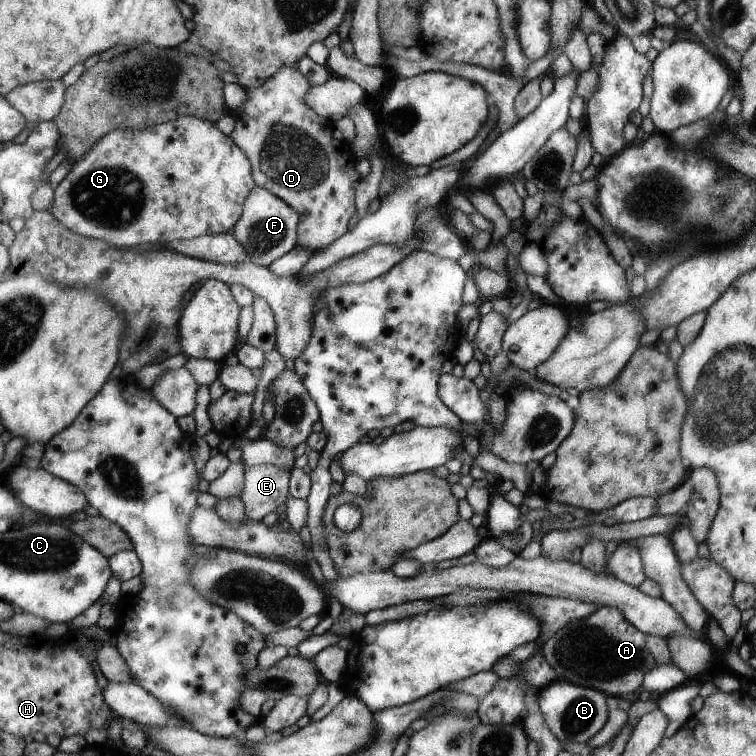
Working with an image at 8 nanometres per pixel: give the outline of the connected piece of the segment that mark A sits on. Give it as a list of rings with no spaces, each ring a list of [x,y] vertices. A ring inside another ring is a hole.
[[[601,606],[598,607],[590,616],[572,621],[570,624],[567,624],[560,630],[557,630],[551,637],[548,636],[543,639],[540,652],[548,661],[548,664],[550,664],[550,666],[554,669],[554,672],[558,674],[560,679],[575,684],[576,686],[588,687],[589,689],[603,692],[608,696],[608,698],[613,700],[617,697],[624,697],[626,694],[628,694],[628,692],[632,692],[636,695],[640,686],[643,684],[645,677],[657,666],[658,660],[656,660],[656,656],[654,656],[652,652],[648,650],[647,640],[648,634],[643,633],[640,629],[637,629],[619,608],[614,608],[613,606]]]

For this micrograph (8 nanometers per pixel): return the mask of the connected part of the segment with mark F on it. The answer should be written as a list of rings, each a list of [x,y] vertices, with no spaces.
[[[256,185],[245,201],[243,214],[239,222],[235,224],[235,231],[232,234],[249,252],[252,263],[268,267],[295,247],[300,238],[300,232],[297,232],[298,224],[299,212],[268,189]]]

